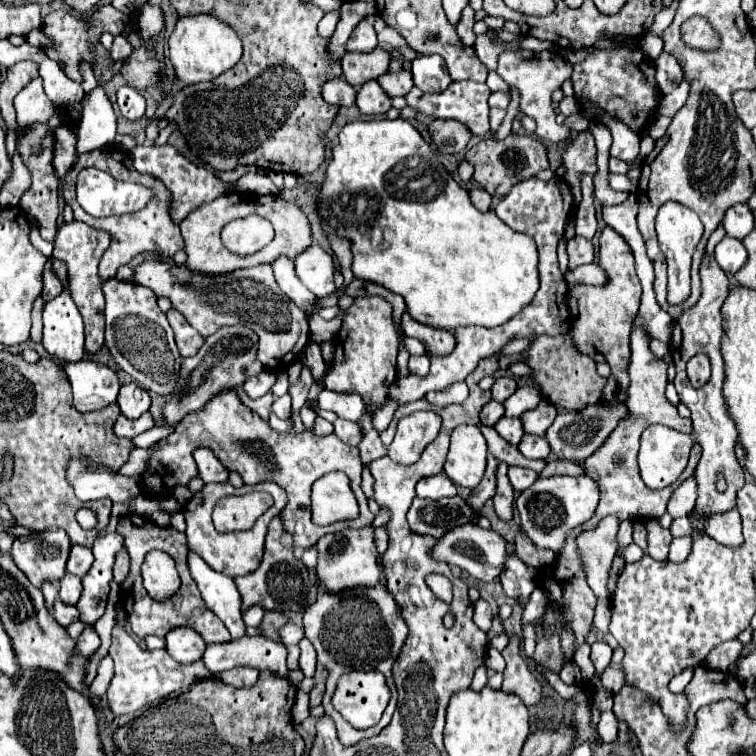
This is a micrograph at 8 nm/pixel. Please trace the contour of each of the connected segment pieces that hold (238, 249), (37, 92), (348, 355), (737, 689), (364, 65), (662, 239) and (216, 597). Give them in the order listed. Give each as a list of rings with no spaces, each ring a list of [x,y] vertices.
[[[247,216],[229,222],[221,232],[223,244],[235,254],[253,254],[273,238],[273,226],[261,216]]]
[[[41,78],[31,80],[17,96],[15,96],[15,110],[17,110],[17,134],[25,134],[35,124],[47,124],[47,120],[55,114],[53,102],[45,96]]]
[[[381,296],[355,298],[333,342],[335,360],[325,376],[325,388],[357,392],[369,402],[383,402],[387,386],[397,378],[397,352],[401,328],[393,322],[393,306]]]
[[[695,666],[693,668],[693,678],[685,688],[685,694],[693,706],[703,708],[719,700],[733,700],[739,706],[747,704],[747,698],[743,694],[741,682],[729,674],[729,672],[719,672],[711,670],[707,666]]]
[[[375,48],[367,54],[359,54],[359,52],[347,52],[341,60],[341,68],[343,68],[343,78],[355,86],[355,90],[359,90],[369,80],[377,79],[381,74],[387,72],[389,66],[389,54],[381,48]]]
[[[666,202],[659,210],[656,217],[655,229],[658,243],[663,248],[663,254],[667,258],[667,300],[671,305],[677,305],[683,302],[689,296],[689,268],[691,268],[691,256],[695,252],[697,242],[703,236],[703,224],[695,212],[689,208],[677,204],[677,202]]]
[[[191,550],[187,556],[187,564],[207,608],[223,620],[231,638],[243,636],[245,624],[241,620],[241,598],[235,588],[235,582],[225,574],[215,572],[211,566],[207,566],[207,562],[203,562],[199,554]]]

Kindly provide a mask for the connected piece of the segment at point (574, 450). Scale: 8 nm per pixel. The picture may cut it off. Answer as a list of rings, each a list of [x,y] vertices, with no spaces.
[[[593,404],[593,406],[587,406],[583,412],[561,412],[561,414],[557,414],[555,422],[547,428],[545,438],[547,438],[551,450],[557,458],[583,462],[587,456],[591,456],[607,440],[607,436],[615,428],[615,422],[625,418],[625,414],[627,414],[625,404],[615,406],[613,410],[609,410],[607,406],[601,406],[601,404]]]

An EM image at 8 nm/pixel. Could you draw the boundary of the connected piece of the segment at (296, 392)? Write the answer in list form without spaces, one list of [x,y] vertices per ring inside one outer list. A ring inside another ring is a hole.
[[[303,364],[297,382],[289,388],[289,396],[291,396],[291,400],[293,400],[293,410],[295,410],[295,412],[305,404],[305,400],[307,400],[307,392],[309,392],[309,388],[311,388],[311,382],[313,382],[311,370]]]

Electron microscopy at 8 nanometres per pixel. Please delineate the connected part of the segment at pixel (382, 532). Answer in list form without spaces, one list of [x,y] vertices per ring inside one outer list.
[[[384,527],[375,528],[374,539],[376,544],[377,552],[382,556],[388,547],[389,537]]]

